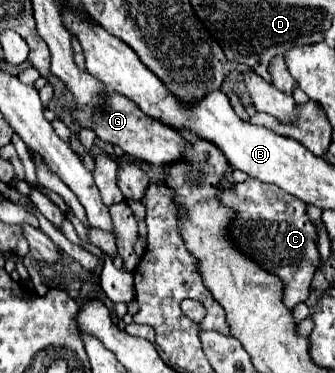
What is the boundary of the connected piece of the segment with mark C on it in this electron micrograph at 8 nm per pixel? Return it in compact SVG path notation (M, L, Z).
M255 178L233 184L231 190L219 190L219 202L235 212L235 218L227 226L231 244L247 254L247 258L255 260L263 270L283 280L283 304L287 308L305 302L313 274L319 266L317 228L307 218L305 202L289 196L279 186L263 184Z

